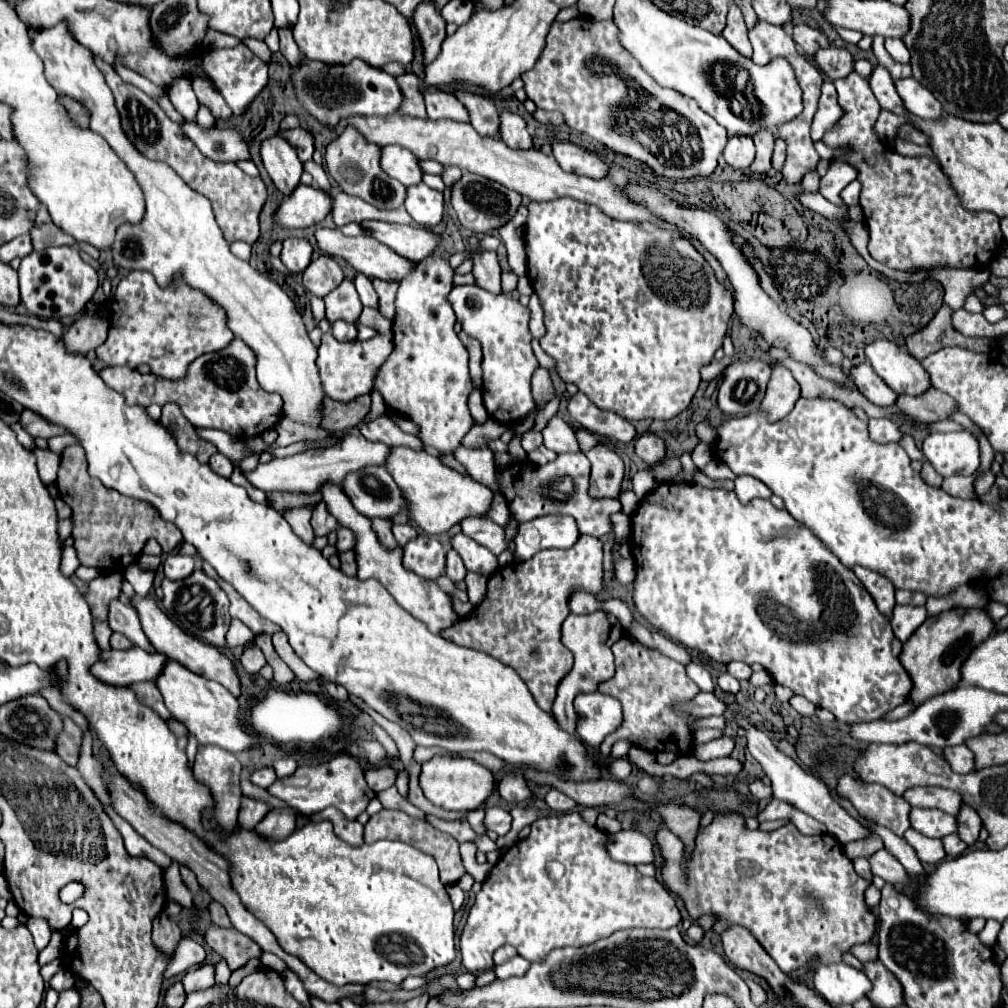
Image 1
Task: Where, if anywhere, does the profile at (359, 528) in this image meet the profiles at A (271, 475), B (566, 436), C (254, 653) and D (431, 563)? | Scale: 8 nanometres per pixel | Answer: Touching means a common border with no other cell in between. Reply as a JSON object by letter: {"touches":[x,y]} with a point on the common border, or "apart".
{"A":{"touches":[328,481]},"B":"apart","C":"apart","D":{"touches":[413,570]}}

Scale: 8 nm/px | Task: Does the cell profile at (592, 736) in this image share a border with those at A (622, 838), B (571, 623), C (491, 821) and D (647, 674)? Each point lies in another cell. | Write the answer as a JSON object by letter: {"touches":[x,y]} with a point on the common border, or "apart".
{"A":"apart","B":{"touches":[575,710]},"C":"apart","D":{"touches":[622,715]}}

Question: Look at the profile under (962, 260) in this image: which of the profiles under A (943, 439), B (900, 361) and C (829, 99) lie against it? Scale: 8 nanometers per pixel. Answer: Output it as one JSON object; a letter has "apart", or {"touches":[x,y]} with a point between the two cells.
{"A":"apart","B":"apart","C":{"touches":[838,104]}}

